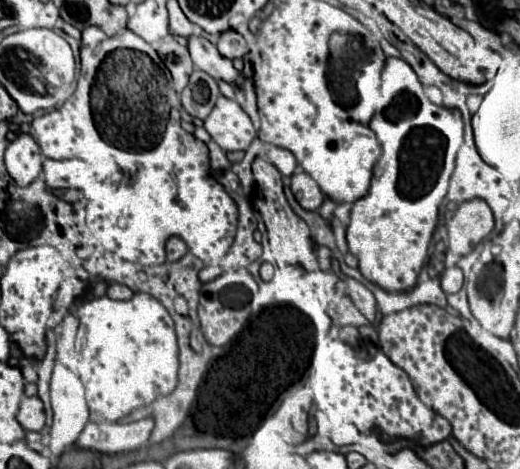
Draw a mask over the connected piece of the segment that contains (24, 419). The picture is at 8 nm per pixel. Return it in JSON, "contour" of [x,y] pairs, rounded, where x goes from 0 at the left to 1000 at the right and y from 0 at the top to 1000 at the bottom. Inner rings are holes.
{"contour":[[[71,844],[48,849],[40,857],[40,870],[33,878],[33,896],[48,917],[75,921],[87,908],[87,878],[83,878],[83,857]]]}

